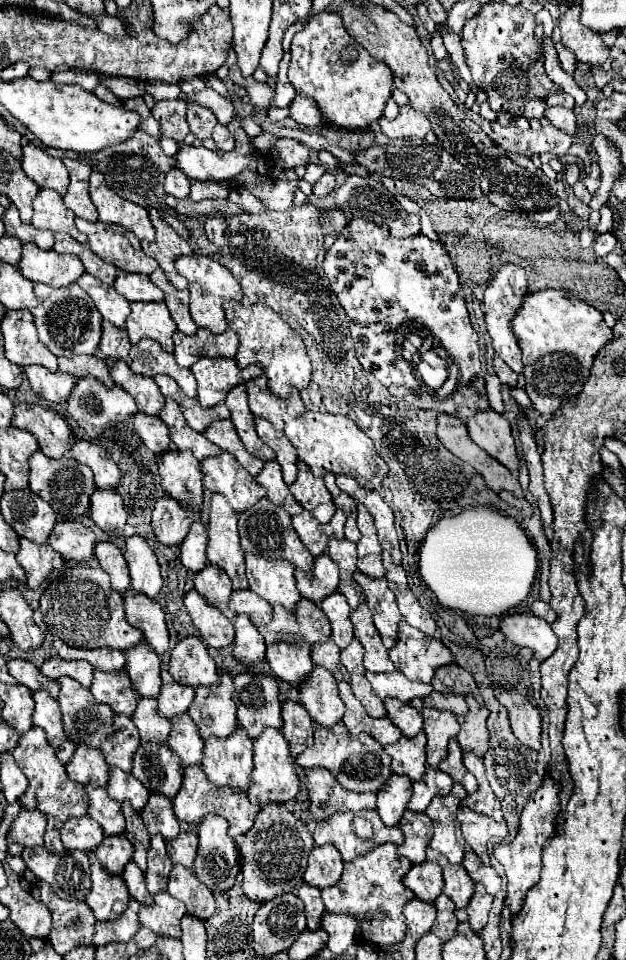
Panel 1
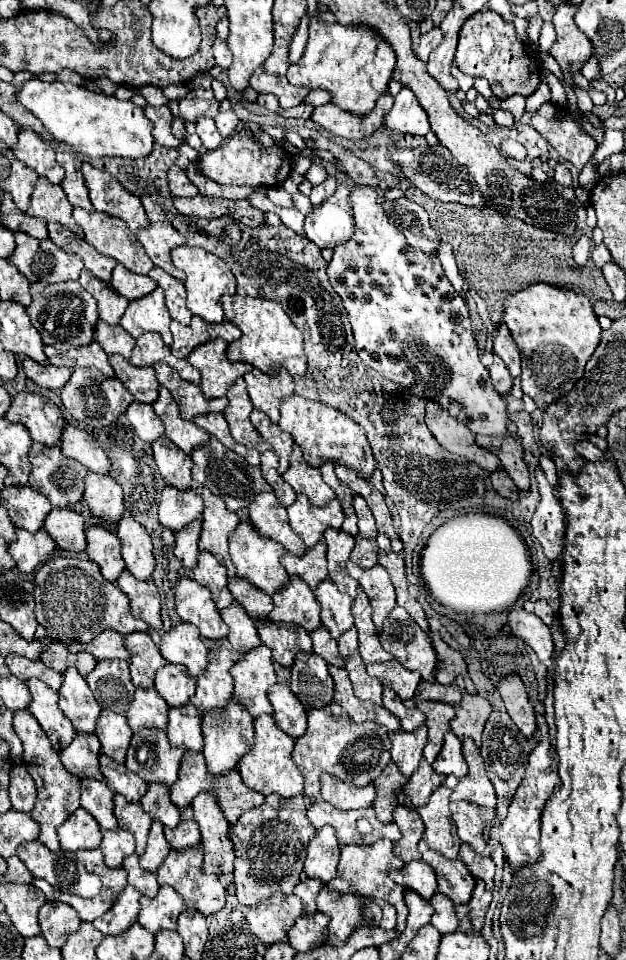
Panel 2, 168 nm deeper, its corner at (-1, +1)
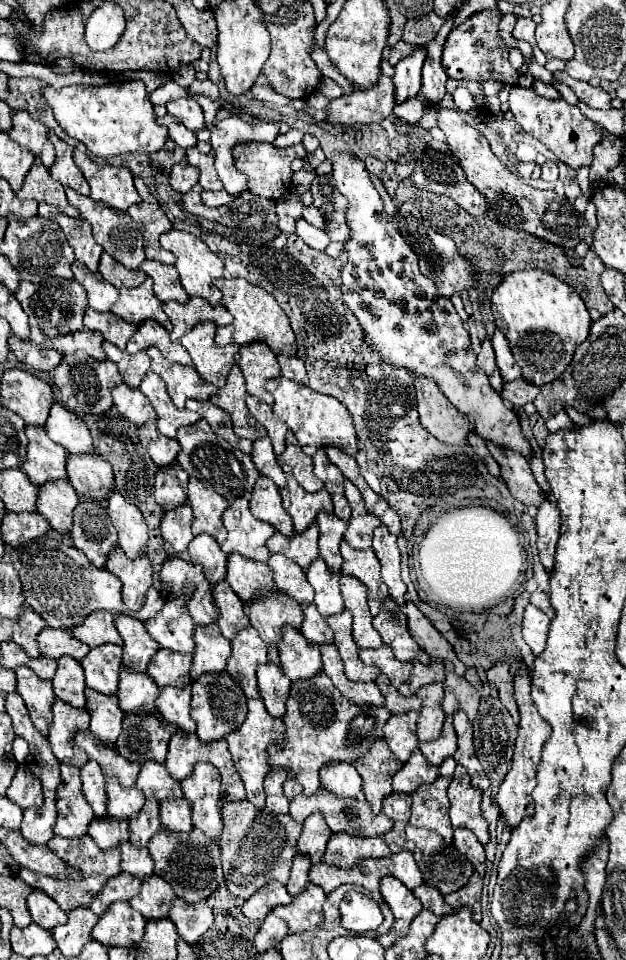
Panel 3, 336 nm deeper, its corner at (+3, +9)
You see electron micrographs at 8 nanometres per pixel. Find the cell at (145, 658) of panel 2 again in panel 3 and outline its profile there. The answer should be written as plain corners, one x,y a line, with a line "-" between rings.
129,614
115,616
113,622
123,638
123,664
135,672
145,672
153,654
159,650
159,644
149,636
143,622

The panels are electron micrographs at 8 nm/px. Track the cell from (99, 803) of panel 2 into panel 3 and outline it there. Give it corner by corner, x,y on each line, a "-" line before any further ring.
89,760
81,768
81,784
83,794
87,802
91,804
97,818
107,814
107,794
105,794
105,776
101,772
101,766
95,760

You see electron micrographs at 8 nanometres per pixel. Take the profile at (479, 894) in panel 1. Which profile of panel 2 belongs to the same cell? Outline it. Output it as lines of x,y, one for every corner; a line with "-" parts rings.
477,880
475,884
475,890
473,890
473,896
469,900
469,920
473,924
473,932
481,932
483,928
483,920
485,920
485,914
487,914
487,908
491,904
491,892
485,890
485,884
483,880

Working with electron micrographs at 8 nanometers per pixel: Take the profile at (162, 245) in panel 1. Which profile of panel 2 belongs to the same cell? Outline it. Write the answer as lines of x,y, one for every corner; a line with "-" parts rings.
143,196
141,202
151,220
151,228
147,232
137,232
137,240
143,244
147,256
153,260
155,266
163,268
167,274
171,274
179,282
185,282
185,274
177,270
171,262
171,250
175,246
185,244
185,238
171,226
171,222
167,220
159,204
155,204
149,196

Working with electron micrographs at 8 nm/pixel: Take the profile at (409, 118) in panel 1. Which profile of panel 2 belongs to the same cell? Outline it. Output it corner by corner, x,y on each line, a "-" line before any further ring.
401,88
395,96
395,104
389,114
385,114
385,126
393,132
407,132
425,136
431,126
425,110
419,106
415,94
409,88

